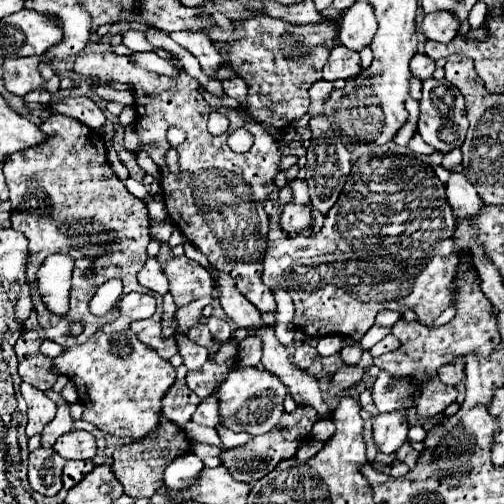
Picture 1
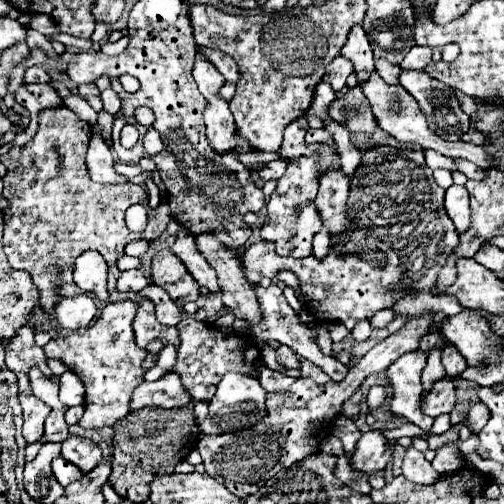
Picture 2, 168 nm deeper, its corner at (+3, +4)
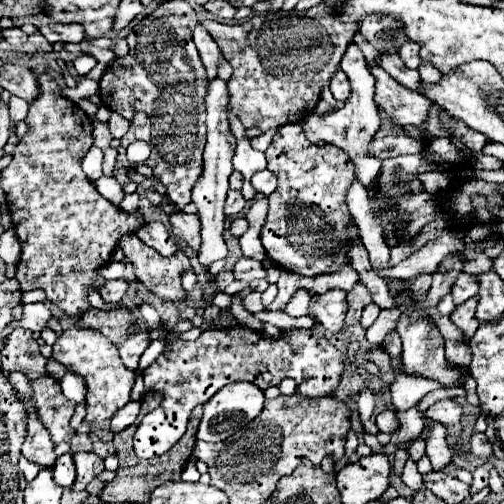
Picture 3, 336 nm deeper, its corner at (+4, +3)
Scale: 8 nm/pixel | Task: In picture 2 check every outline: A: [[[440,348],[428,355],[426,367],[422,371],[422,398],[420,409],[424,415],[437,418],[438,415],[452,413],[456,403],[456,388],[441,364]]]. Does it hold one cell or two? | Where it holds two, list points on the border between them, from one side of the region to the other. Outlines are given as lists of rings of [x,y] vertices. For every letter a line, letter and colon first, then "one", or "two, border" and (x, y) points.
A: two, border (445, 376), (439, 377), (423, 396)

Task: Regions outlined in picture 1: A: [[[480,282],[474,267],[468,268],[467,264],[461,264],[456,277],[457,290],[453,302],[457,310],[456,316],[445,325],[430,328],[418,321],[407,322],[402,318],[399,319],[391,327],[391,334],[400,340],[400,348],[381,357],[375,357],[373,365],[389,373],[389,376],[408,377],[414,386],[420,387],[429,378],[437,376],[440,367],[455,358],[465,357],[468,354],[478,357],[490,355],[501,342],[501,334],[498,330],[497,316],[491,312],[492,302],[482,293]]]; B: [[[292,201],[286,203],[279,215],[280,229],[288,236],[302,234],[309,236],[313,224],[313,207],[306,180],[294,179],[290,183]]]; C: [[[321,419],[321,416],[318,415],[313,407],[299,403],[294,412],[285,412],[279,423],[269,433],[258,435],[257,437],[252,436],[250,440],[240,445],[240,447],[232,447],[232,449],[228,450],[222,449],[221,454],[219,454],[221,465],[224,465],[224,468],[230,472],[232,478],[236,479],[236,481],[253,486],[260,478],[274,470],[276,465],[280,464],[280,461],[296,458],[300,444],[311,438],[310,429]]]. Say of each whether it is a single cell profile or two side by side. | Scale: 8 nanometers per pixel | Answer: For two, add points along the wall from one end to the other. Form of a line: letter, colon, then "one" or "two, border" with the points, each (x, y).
A: one
B: one
C: one

